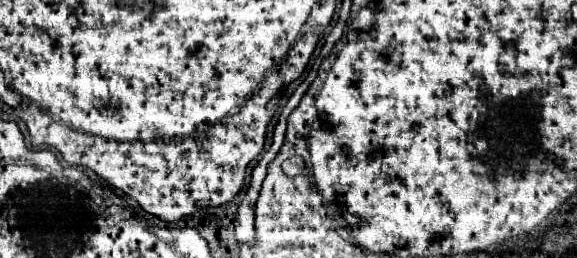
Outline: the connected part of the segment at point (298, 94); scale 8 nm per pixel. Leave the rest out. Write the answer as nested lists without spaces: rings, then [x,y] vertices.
[[[312,74],[306,76],[306,80],[294,90],[294,94],[290,96],[286,108],[282,110],[280,114],[280,120],[274,128],[274,138],[272,138],[272,146],[270,150],[262,156],[262,160],[254,166],[252,170],[252,180],[250,180],[250,188],[246,192],[246,196],[242,198],[242,202],[238,204],[238,214],[236,214],[236,238],[238,242],[252,242],[254,238],[254,204],[258,200],[258,194],[260,194],[260,186],[262,186],[262,180],[266,176],[266,166],[276,158],[282,142],[284,142],[284,132],[286,132],[286,118],[288,114],[298,106],[300,98],[304,96],[304,92],[308,90],[308,84],[312,82]]]

